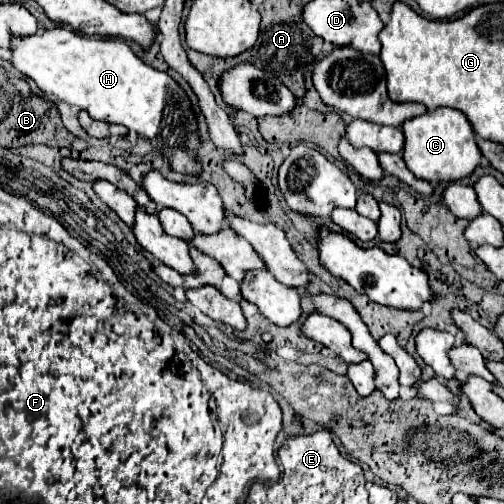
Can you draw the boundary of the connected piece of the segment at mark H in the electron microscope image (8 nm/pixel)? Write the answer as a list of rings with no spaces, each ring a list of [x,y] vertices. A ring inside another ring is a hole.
[[[68,28],[46,30],[12,40],[12,64],[32,78],[44,94],[86,110],[94,120],[122,124],[160,146],[170,168],[180,174],[202,174],[196,150],[202,148],[196,112],[174,78],[144,64],[122,38],[88,38]],[[164,108],[164,134],[162,134]]]

